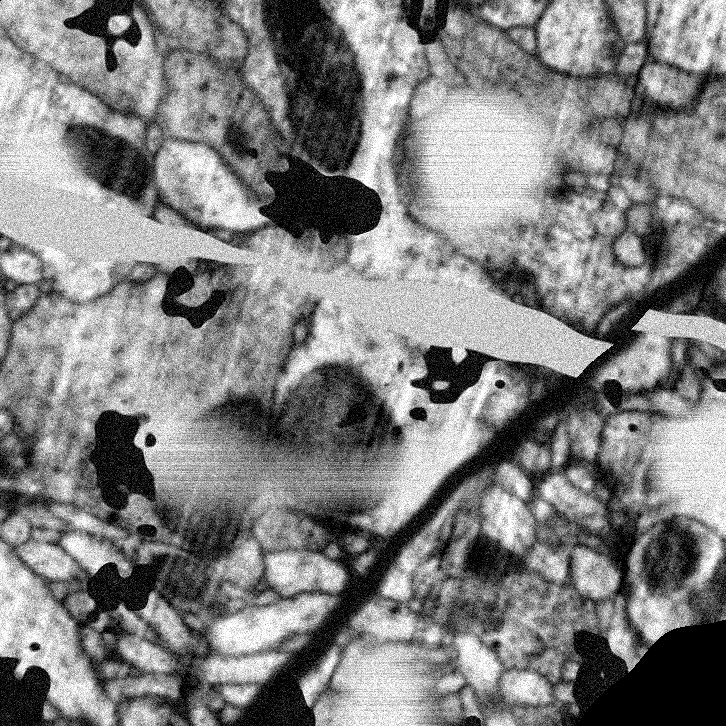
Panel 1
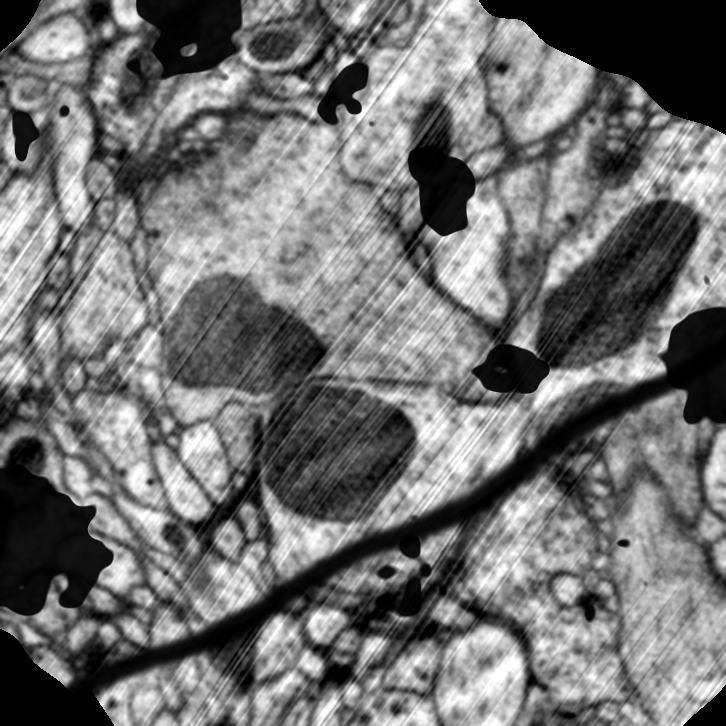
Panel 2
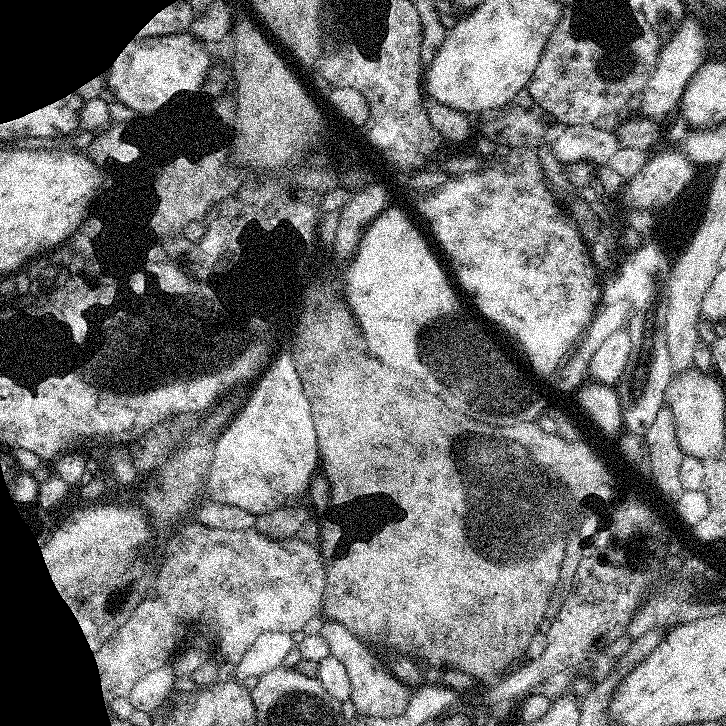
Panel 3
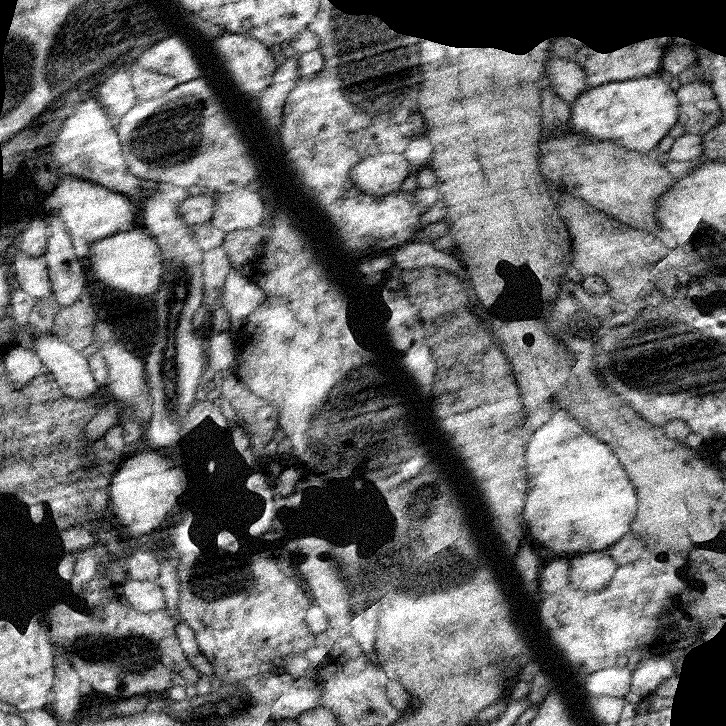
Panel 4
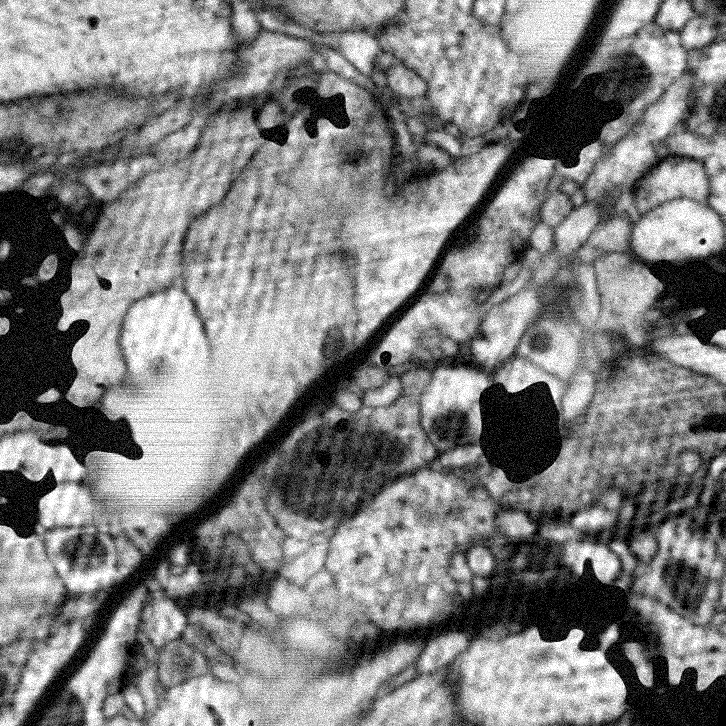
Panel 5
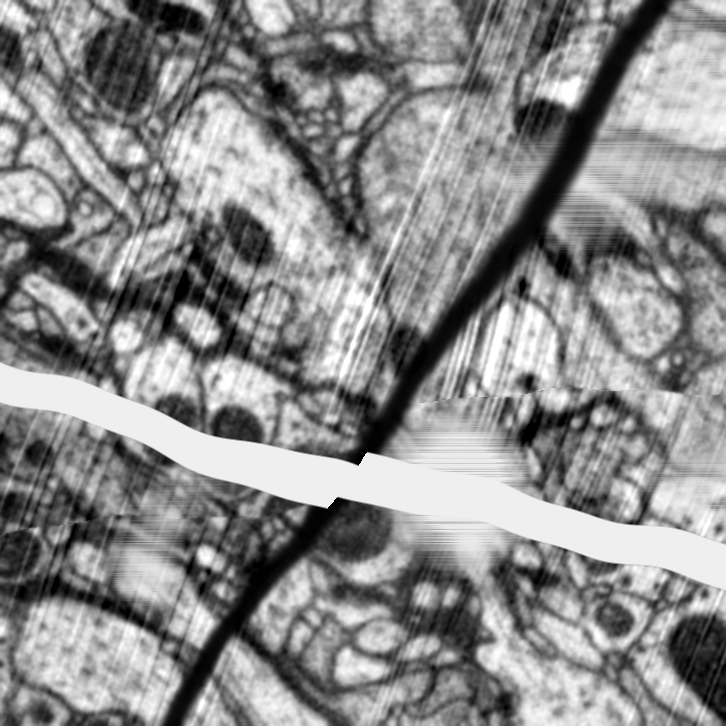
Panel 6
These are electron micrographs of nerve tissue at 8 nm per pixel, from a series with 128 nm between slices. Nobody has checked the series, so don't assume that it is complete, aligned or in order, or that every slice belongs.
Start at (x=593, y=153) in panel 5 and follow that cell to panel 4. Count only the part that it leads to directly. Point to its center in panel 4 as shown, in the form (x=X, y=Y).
(x=241, y=210)

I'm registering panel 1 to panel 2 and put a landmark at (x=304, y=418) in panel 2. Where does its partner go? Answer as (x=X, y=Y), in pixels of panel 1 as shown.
(x=304, y=454)

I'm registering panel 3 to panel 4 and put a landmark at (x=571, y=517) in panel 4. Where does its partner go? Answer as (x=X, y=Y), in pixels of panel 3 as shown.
(x=282, y=475)

